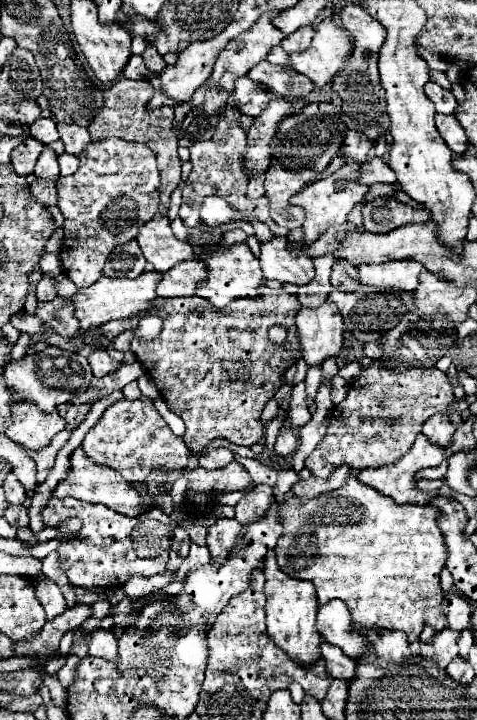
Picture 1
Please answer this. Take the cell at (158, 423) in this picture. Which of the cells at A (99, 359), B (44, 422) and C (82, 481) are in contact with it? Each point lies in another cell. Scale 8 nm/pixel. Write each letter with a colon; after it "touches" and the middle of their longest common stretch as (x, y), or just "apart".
A: apart
B: apart
C: touches (104, 465)

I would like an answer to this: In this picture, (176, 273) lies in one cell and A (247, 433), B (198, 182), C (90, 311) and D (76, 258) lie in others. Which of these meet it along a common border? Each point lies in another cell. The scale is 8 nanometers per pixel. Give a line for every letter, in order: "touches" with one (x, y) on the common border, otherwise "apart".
A: touches (176, 296)
B: apart
C: touches (157, 284)
D: apart

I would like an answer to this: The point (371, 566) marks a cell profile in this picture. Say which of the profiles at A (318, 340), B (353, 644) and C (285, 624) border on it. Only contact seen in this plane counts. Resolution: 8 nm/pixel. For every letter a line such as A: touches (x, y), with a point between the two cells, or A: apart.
A: apart
B: touches (346, 606)
C: touches (296, 578)

